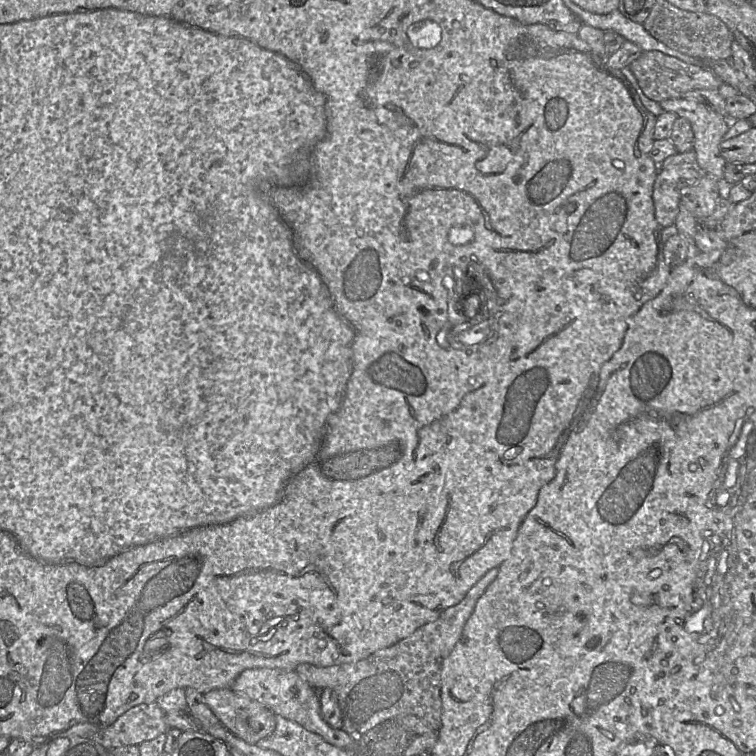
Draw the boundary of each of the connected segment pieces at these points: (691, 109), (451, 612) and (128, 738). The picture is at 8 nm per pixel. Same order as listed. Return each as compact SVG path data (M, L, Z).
M687 98L667 99L660 103L666 112L676 113L689 120L694 132L696 166L723 183L726 160L720 154L720 143L729 130L730 119L706 104Z
M499 567L490 569L456 605L446 608L437 619L418 628L409 637L378 650L365 659L327 667L302 663L296 671L316 690L331 688L337 695L343 726L352 736L360 736L376 725L403 715L415 715L438 732L441 727L441 669L460 639L478 599L494 582Z
M143 703L124 712L110 726L99 731L94 740L108 750L120 746L140 745L153 740L168 728L166 712L158 703Z

